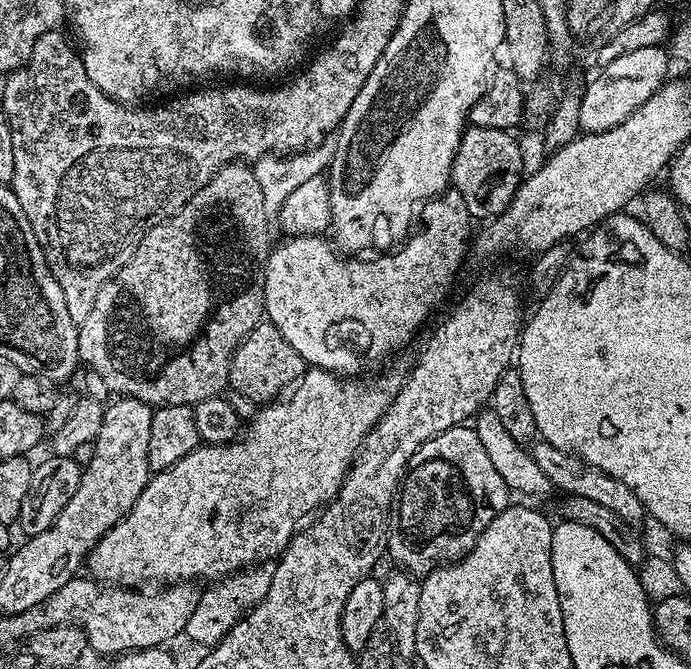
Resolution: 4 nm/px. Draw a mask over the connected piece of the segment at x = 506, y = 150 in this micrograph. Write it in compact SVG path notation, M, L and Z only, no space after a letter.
M471 126L465 128L461 135L460 145L454 154L450 184L458 190L458 194L462 194L468 215L477 221L501 216L520 188L526 169L524 152L514 137L512 132Z

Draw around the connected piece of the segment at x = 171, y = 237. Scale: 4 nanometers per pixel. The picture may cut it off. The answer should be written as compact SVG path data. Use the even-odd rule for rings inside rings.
M244 162L228 164L210 180L197 194L170 219L165 220L156 227L149 228L135 243L130 261L122 266L118 274L108 279L98 292L90 314L78 326L79 356L89 369L97 371L102 376L106 386L112 394L129 400L141 400L153 406L169 404L178 406L186 404L193 406L203 399L214 398L224 392L223 388L229 387L228 375L230 362L236 353L236 348L248 336L250 330L259 325L264 318L265 298L265 270L268 255L272 249L270 234L268 232L268 201L262 194L261 184L255 178L251 167Z

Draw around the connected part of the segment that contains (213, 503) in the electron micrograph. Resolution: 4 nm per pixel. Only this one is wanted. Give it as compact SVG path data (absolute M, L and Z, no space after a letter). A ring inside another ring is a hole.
M315 366L309 367L307 371L305 371L304 375L296 381L291 391L287 393L287 396L289 395L288 400L281 399L279 402L269 403L267 406L261 407L259 409L260 413L258 413L257 416L253 418L252 425L250 425L248 428L248 433L246 433L246 428L246 431L243 433L243 435L235 440L230 441L228 444L204 444L203 446L196 448L190 454L186 454L186 458L182 458L182 462L174 462L174 466L170 466L166 470L155 473L155 475L149 479L146 487L142 490L142 494L138 494L138 502L134 502L132 509L130 509L130 511L128 511L128 513L125 514L124 517L121 518L120 521L118 521L116 525L114 525L114 527L110 529L109 532L107 532L107 534L105 534L102 539L96 543L96 548L91 552L90 555L88 555L88 559L86 561L87 571L91 573L91 575L95 577L97 581L107 582L112 586L144 586L144 583L146 583L147 580L164 580L160 582L201 582L200 580L208 580L204 582L219 582L223 580L225 576L230 576L234 572L239 572L240 569L245 566L252 566L257 562L275 561L277 557L279 557L280 553L283 552L285 548L287 548L290 541L292 541L292 537L296 535L298 531L298 525L296 525L296 523L298 523L299 520L303 518L303 516L309 515L308 517L311 517L313 513L315 513L317 510L323 509L336 497L338 490L342 486L345 476L348 474L348 469L352 466L352 461L355 460L357 456L359 456L360 450L364 446L365 438L367 438L369 432L375 428L377 422L383 418L384 411L386 411L387 408L392 405L393 393L391 391L384 392L384 388L380 384L359 384L360 382L361 381L356 378L341 378L339 375L337 375L337 373L328 372L325 368L317 368Z

